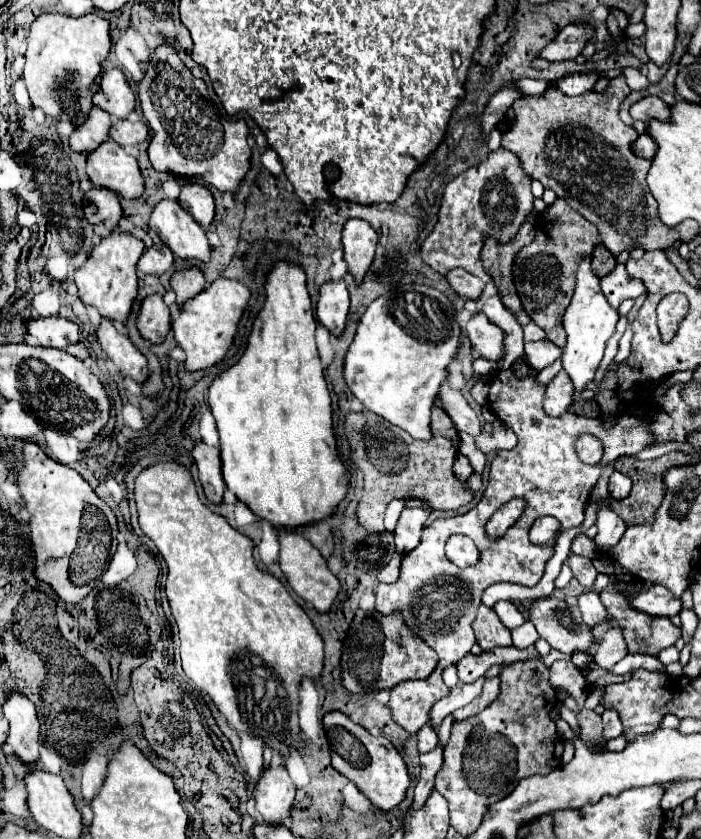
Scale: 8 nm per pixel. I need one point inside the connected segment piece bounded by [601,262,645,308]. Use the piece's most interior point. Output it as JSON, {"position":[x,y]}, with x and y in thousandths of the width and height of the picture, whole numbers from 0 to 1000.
{"position":[882,341]}

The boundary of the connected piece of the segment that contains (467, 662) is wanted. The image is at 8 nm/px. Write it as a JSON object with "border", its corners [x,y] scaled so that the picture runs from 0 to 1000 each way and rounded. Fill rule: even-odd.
{"border":[[[723,770],[723,772],[700,772],[695,777],[689,777],[686,782],[678,779],[666,779],[655,787],[652,799],[655,799],[655,810],[658,813],[678,813],[680,808],[686,808],[700,794],[706,791],[732,791],[732,789],[749,789],[757,784],[766,784],[769,777],[763,775],[763,770],[755,772],[735,772],[735,770]]]}

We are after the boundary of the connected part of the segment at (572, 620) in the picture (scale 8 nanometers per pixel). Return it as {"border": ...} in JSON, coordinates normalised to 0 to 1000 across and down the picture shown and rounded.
{"border":[[[772,713],[757,720],[755,729],[766,753],[786,772],[806,779],[835,777],[843,782],[849,777],[852,765],[846,763],[843,749],[832,744],[823,722],[815,725],[797,713]]]}

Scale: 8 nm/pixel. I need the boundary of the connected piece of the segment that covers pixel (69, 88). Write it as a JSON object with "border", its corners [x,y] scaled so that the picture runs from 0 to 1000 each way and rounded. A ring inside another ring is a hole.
{"border":[[[58,17],[41,33],[33,95],[47,129],[116,150],[133,129],[133,100],[147,88],[147,74],[158,57],[155,26],[138,17],[101,21],[93,17]]]}

